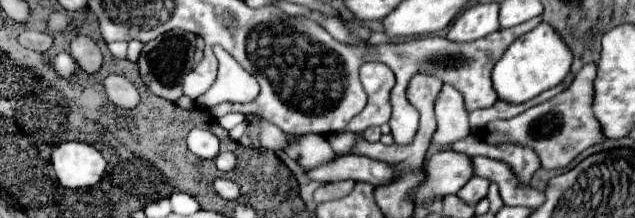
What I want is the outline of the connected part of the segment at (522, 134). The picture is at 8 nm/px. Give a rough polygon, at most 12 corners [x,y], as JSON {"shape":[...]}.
{"shape":[[596,64],[548,102],[490,122],[488,144],[564,168],[606,140],[592,114]]}

